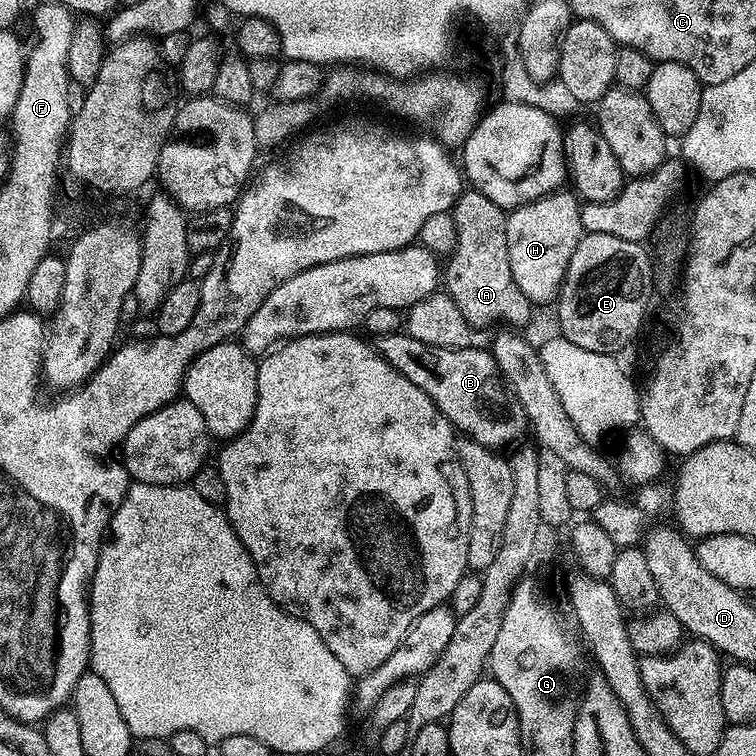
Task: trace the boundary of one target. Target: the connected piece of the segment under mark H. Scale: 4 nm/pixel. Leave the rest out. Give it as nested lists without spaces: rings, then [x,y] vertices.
[[[561,190],[507,213],[506,242],[510,250],[510,274],[514,274],[518,290],[526,294],[533,306],[551,305],[559,297],[566,266],[570,266],[570,258],[574,258],[574,250],[581,236],[585,235],[581,207],[575,191]]]

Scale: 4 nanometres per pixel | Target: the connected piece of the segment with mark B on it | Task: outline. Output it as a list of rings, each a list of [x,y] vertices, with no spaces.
[[[404,330],[375,337],[374,347],[387,364],[410,378],[410,382],[414,382],[418,390],[431,398],[436,409],[461,437],[493,450],[504,450],[507,444],[515,445],[521,439],[519,436],[529,431],[522,402],[516,400],[516,395],[504,383],[491,351],[484,349],[483,352],[479,346],[430,346],[426,342],[418,342],[418,338],[409,336]]]

